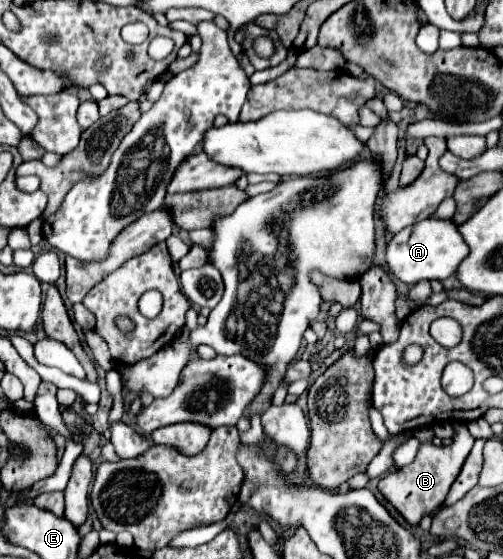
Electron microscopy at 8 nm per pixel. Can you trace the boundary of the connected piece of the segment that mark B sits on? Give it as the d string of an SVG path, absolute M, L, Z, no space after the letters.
M455 425L456 435L451 445L436 446L432 443L434 439L434 431L432 427L420 427L416 431L416 439L420 441L420 449L414 457L414 461L402 469L396 469L394 473L386 473L380 483L378 489L384 495L384 499L412 525L418 527L422 517L426 515L434 515L442 503L444 497L448 495L452 483L456 481L466 457L470 453L475 439L470 434L466 425Z

